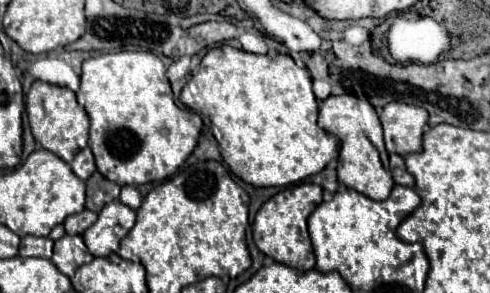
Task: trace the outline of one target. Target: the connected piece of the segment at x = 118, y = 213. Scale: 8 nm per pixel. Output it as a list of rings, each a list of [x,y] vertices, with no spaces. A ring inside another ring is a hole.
[[[111,201],[99,213],[99,219],[83,233],[83,241],[93,257],[107,257],[119,249],[121,239],[133,229],[135,211],[121,201]]]

